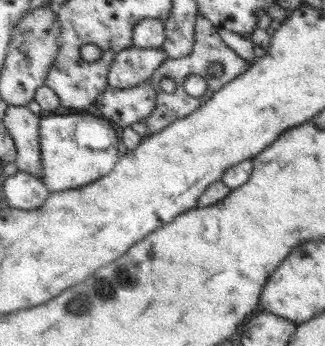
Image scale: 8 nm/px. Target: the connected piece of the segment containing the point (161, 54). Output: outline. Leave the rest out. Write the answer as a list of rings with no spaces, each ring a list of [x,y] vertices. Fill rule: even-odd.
[[[133,46],[117,53],[108,74],[113,88],[133,88],[150,80],[158,68],[169,58],[162,47],[137,48]]]

